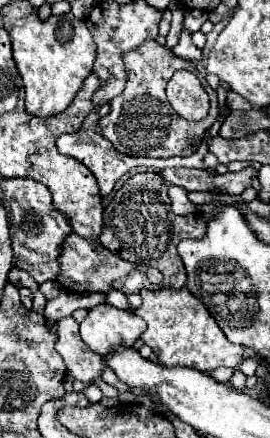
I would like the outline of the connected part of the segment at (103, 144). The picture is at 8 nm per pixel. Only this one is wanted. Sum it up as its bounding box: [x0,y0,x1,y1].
[57,116,223,195]

